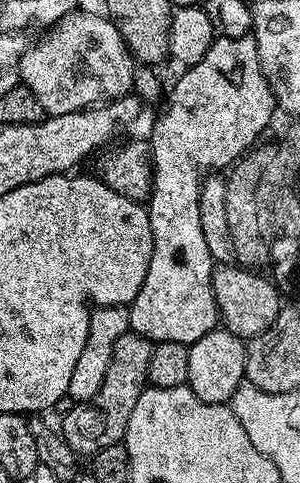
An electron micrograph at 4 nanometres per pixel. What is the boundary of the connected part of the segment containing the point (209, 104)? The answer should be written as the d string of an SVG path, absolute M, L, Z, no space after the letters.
M245 36L243 38L221 38L217 37L213 41L212 47L206 52L206 56L202 56L202 60L198 60L198 64L187 67L183 71L184 75L177 80L172 86L172 95L163 103L164 111L156 118L156 123L152 126L152 138L150 137L150 145L152 148L152 193L146 203L146 209L150 216L150 228L154 236L154 252L150 256L150 268L146 272L146 280L142 284L142 288L138 292L138 296L130 303L128 312L128 325L131 333L141 334L143 338L149 338L152 343L173 342L174 344L182 344L189 347L193 342L202 340L202 336L206 336L210 331L217 329L218 311L216 309L216 300L214 296L214 288L212 287L212 267L214 265L210 256L210 248L206 248L206 240L202 237L202 223L198 216L198 200L200 199L200 183L205 177L206 172L211 166L231 167L241 156L248 153L261 141L260 133L267 128L272 122L272 117L278 114L278 103L276 96L273 94L268 78L262 72L262 64L258 56L258 48L256 47L255 37Z

